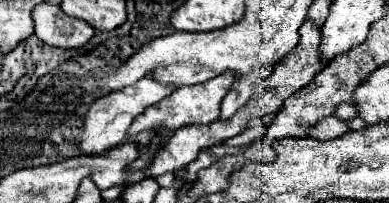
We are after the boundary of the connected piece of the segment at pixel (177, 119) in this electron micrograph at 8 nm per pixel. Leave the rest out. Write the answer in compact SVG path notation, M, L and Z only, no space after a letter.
M225 71L205 83L199 85L185 85L185 87L177 87L169 97L161 99L159 103L155 103L153 107L147 107L129 127L129 135L135 135L143 129L155 129L155 127L167 127L167 129L175 129L175 127L185 127L185 125L209 125L213 121L217 121L219 117L219 107L223 97L229 93L231 85L237 81L237 73L235 71Z

